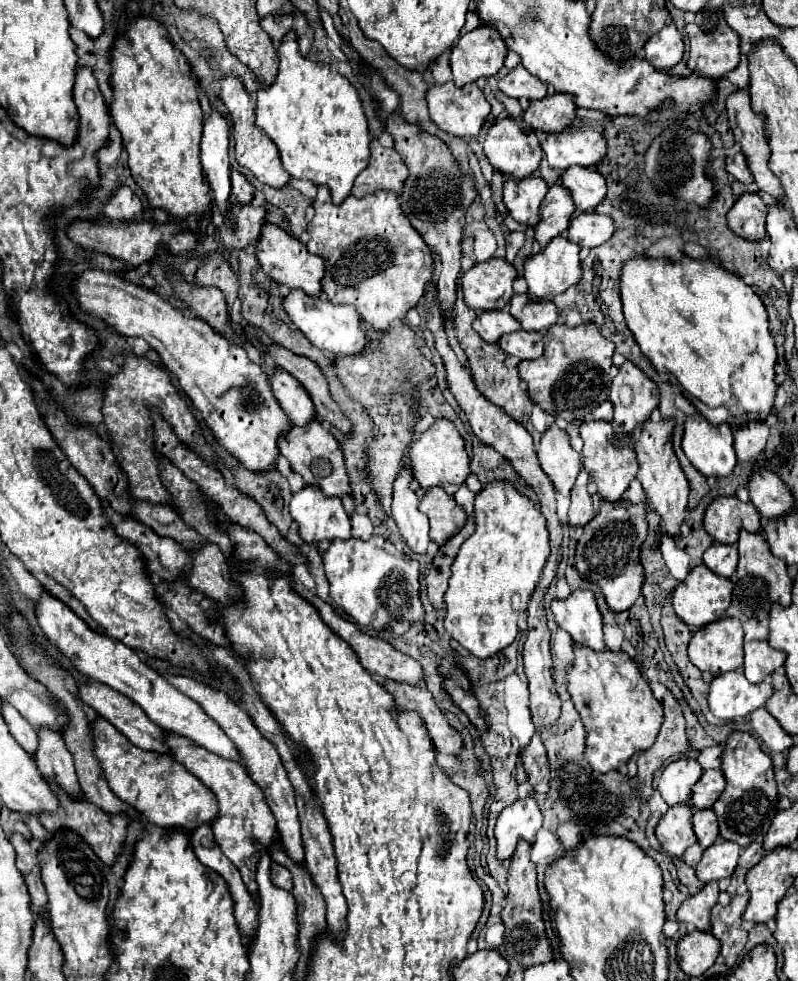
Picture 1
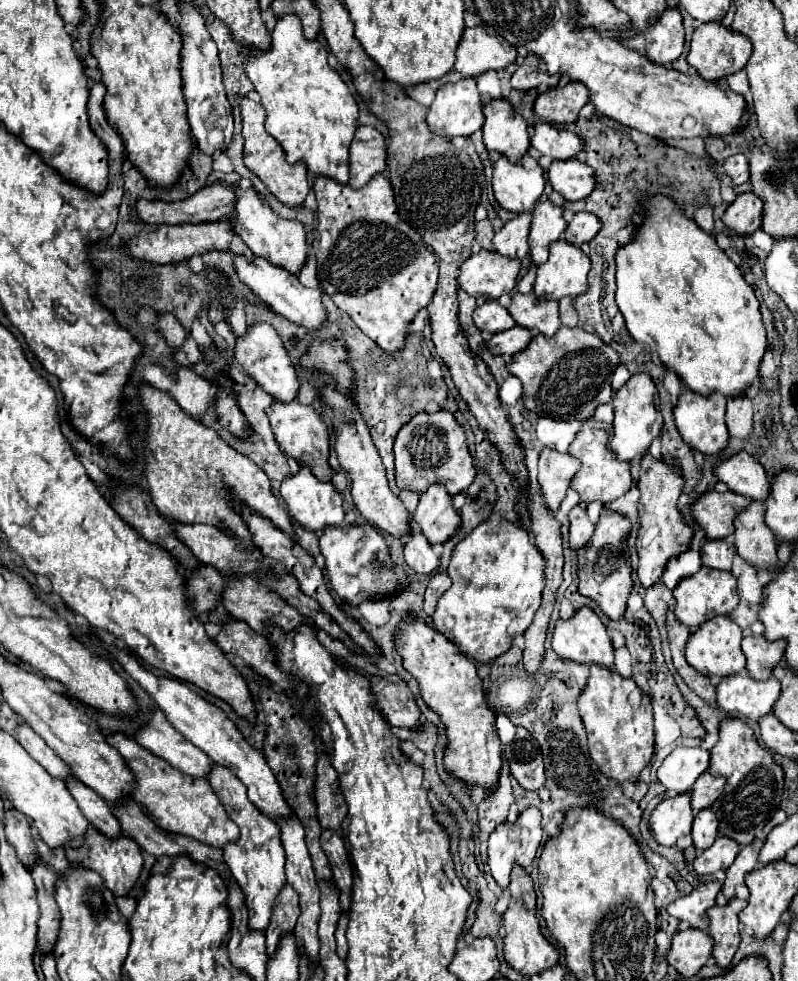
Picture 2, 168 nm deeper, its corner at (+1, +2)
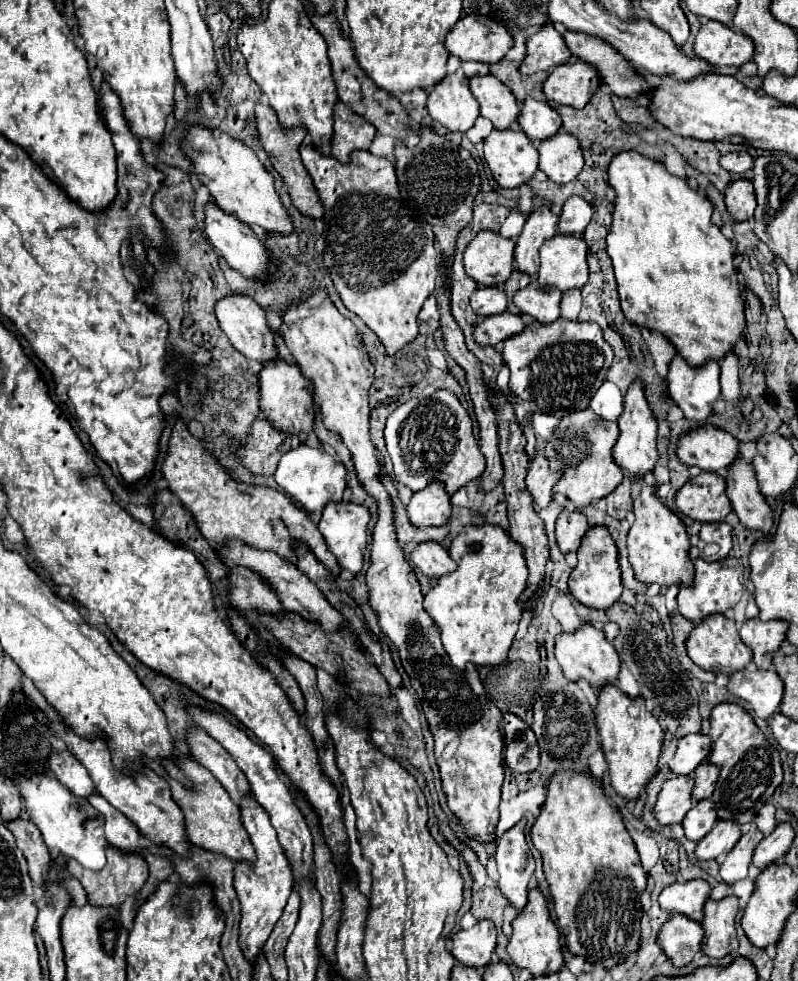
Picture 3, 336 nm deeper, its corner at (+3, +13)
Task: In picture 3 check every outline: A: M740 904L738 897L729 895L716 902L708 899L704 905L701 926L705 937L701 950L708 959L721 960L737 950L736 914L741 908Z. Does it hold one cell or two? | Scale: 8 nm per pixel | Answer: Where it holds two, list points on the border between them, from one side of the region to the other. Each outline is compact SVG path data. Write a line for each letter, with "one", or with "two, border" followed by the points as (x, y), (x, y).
A: one

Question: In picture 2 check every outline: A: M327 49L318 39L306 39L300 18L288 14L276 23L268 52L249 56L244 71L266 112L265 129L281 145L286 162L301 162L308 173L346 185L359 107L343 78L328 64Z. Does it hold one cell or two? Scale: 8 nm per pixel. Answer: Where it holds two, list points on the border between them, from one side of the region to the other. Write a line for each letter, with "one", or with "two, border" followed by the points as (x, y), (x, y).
A: one

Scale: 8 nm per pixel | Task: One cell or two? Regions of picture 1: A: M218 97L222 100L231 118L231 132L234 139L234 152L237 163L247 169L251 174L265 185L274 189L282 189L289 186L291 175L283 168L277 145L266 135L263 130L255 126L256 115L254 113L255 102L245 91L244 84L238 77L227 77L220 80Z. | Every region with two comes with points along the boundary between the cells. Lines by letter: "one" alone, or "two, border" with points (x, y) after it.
A: one

